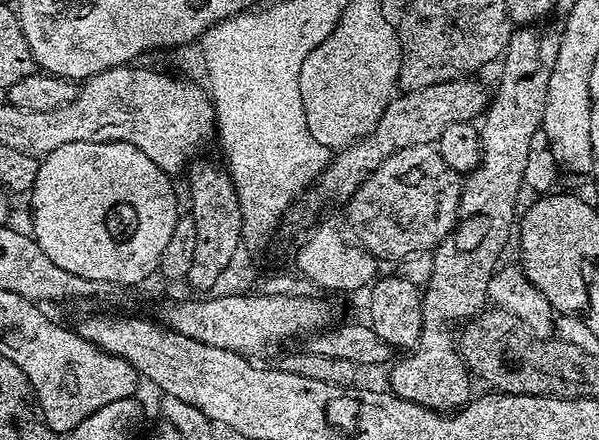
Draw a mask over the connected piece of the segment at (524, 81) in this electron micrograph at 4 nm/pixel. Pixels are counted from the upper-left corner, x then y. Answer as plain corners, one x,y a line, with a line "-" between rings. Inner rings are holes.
519,27
511,34
507,51
501,58
503,74
499,77
499,90
493,93
493,100
478,126
479,140
483,143
479,166
466,174
459,200
459,219
454,229
433,250
432,275
421,293
423,333
419,344
414,352
407,355
412,357
399,362
396,360
390,366
390,392
427,409
462,409
473,397
472,374
450,329
454,321
466,322
488,304
499,252
506,247
510,237
512,240
517,225
519,192
525,189
523,181
529,139
535,131
543,128
549,75
553,75
555,70
561,40
560,30
558,33
555,29
539,28
543,27

